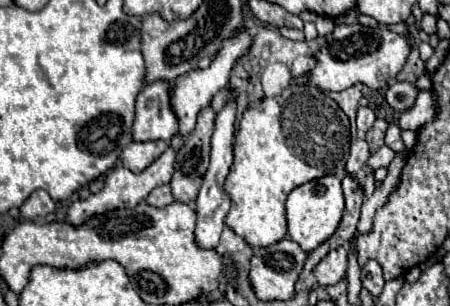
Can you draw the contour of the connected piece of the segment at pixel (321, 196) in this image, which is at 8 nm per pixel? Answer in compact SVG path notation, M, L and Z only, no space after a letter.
M322 176L318 180L294 188L286 200L286 212L288 212L288 236L304 252L312 252L324 240L328 240L336 232L336 226L340 224L344 212L344 196L340 180L336 176Z

